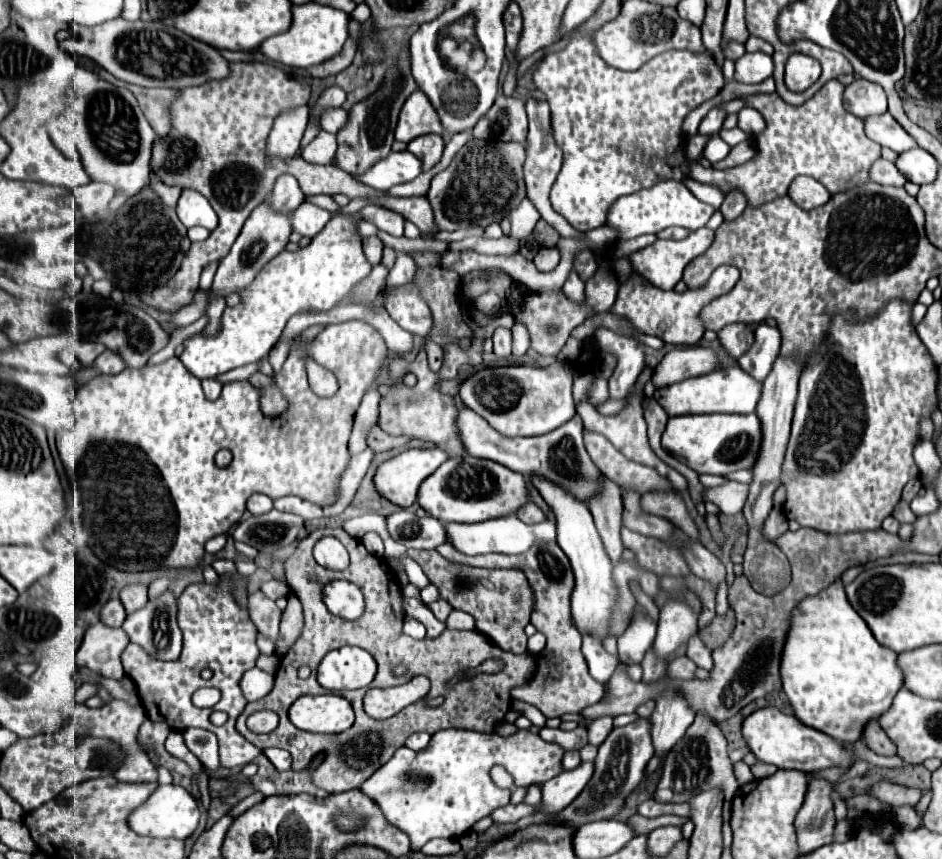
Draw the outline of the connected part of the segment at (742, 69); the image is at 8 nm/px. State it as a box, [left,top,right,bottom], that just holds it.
[735,52,773,84]

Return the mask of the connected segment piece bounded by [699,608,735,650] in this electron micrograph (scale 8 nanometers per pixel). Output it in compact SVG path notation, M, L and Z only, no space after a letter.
M729 608L725 616L719 616L719 614L717 614L717 616L699 632L699 638L703 640L703 644L705 644L709 650L717 650L717 648L721 648L721 646L729 640L733 628L735 628L735 612L733 612L733 608Z

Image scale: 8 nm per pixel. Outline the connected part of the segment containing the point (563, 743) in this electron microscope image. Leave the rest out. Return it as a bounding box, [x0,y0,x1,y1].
[539,726,587,750]

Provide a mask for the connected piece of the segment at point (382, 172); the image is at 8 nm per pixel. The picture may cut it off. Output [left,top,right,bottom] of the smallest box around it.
[353,152,423,190]

